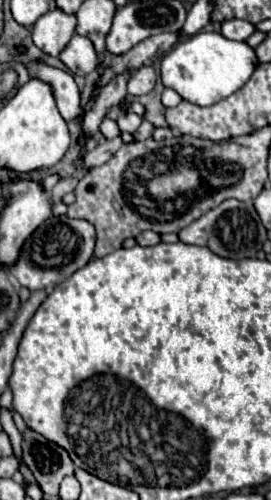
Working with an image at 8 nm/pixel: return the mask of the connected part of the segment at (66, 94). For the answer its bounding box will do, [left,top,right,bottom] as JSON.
[30,64,84,122]

